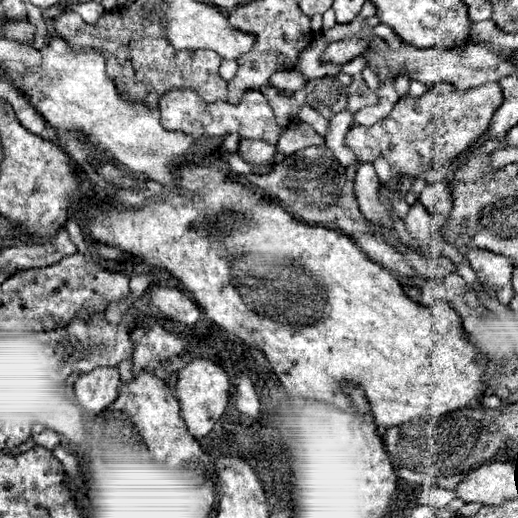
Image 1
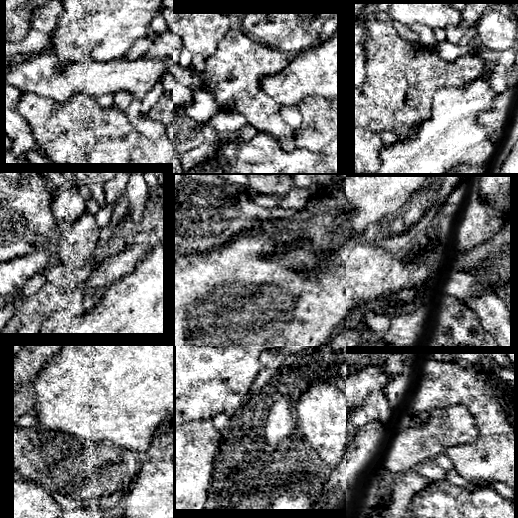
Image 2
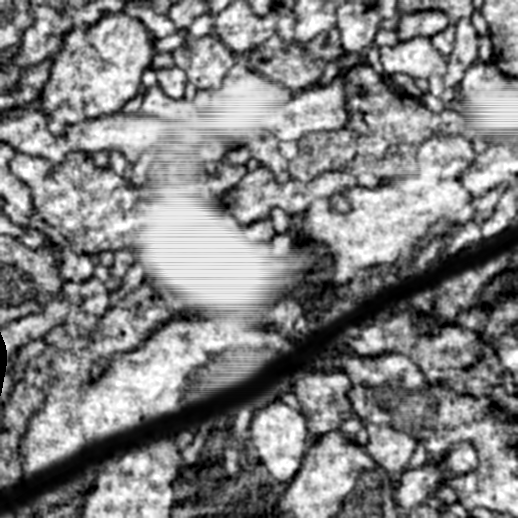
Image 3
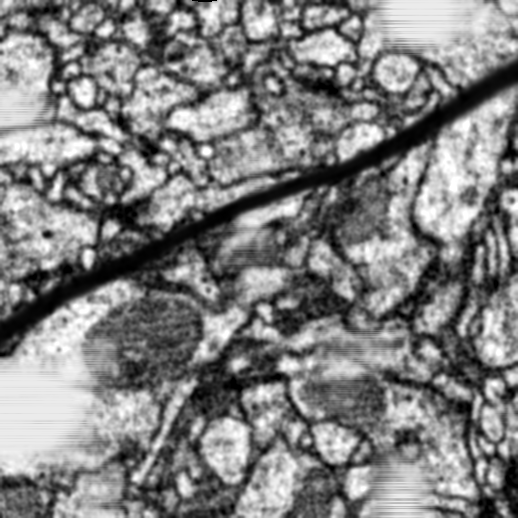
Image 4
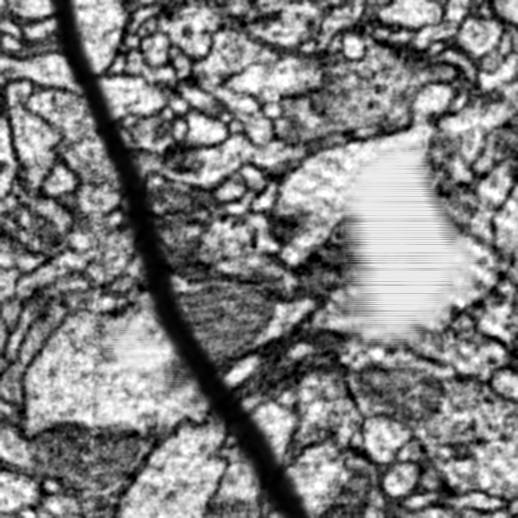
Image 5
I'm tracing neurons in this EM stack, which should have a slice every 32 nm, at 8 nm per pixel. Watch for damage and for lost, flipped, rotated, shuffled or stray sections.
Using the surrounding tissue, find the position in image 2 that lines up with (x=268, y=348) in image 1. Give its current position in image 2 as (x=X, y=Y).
(x=252, y=368)

